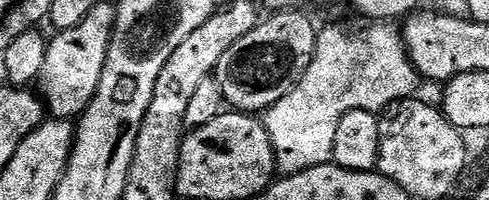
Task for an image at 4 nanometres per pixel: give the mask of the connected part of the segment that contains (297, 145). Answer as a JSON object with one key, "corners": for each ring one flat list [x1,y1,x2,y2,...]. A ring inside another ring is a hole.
{"corners":[[377,22,366,32,344,32,341,28,322,27,317,33,317,49,307,74,275,106,264,113,263,123,273,143,277,171,294,176,308,168,328,164,333,158,335,130,339,118,351,110,378,114,384,108,408,100,419,83,417,68,405,49,402,33,392,23]]}

